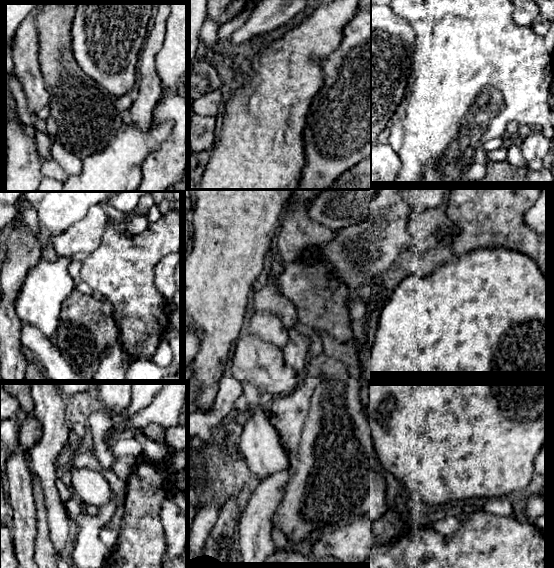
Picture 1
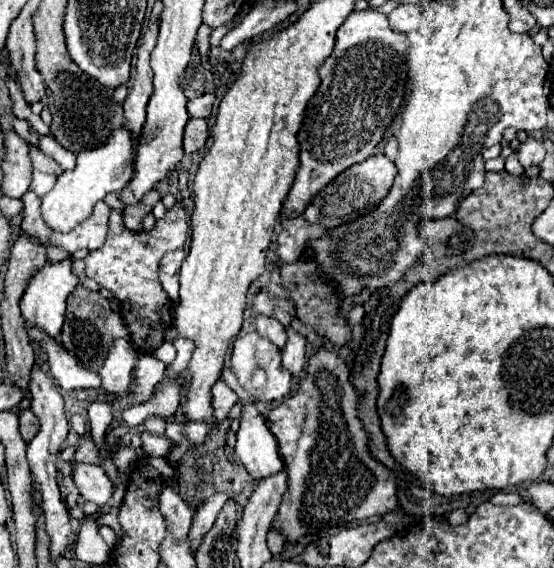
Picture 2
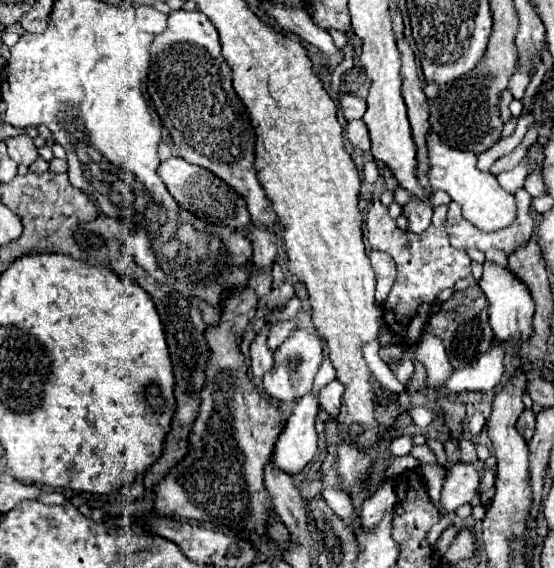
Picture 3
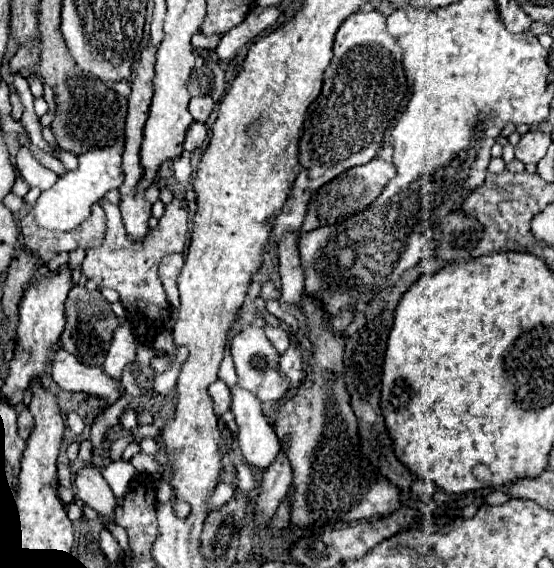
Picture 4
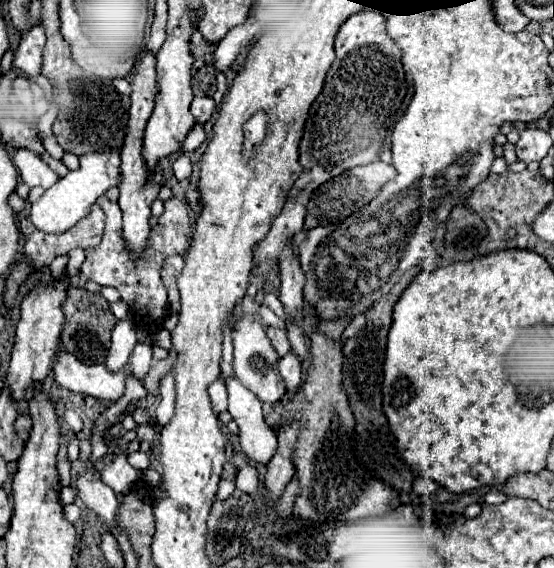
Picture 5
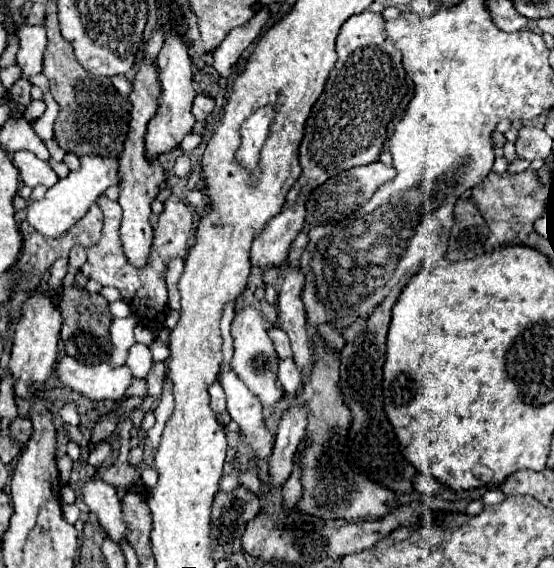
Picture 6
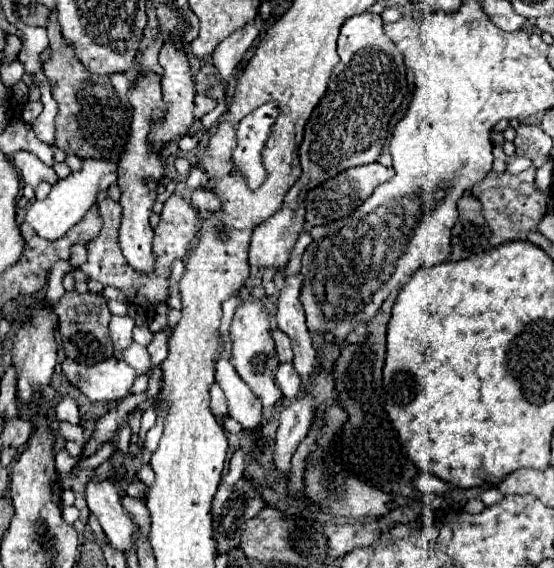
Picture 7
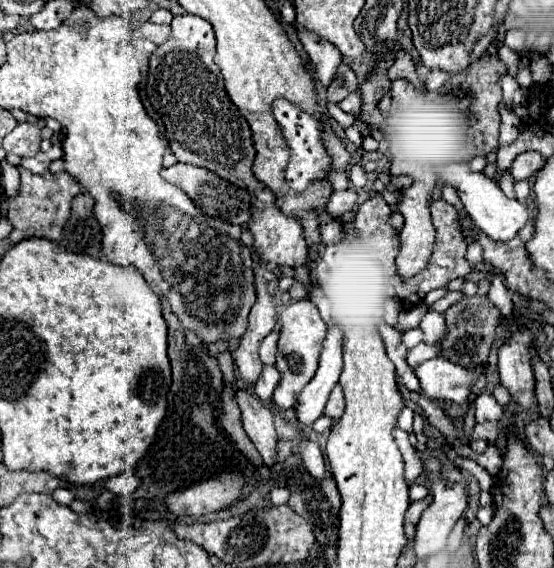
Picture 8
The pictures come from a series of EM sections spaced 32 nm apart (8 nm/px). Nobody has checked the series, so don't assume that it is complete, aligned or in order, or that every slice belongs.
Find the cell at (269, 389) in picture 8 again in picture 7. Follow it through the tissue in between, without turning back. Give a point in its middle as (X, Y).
(290, 382)

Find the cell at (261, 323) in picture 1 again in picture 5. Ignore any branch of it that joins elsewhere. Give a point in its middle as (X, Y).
(279, 338)

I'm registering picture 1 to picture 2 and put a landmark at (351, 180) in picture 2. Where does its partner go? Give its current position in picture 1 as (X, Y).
(357, 178)

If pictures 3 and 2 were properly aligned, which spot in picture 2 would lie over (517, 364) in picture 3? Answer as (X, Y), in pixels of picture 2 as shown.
(36, 364)

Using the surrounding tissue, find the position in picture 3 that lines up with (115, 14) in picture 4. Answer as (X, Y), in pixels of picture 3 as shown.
(438, 14)

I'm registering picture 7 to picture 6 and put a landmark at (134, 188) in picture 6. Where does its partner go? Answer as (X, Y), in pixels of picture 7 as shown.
(134, 188)

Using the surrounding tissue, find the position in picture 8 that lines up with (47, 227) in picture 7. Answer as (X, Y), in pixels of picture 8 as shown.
(506, 227)

